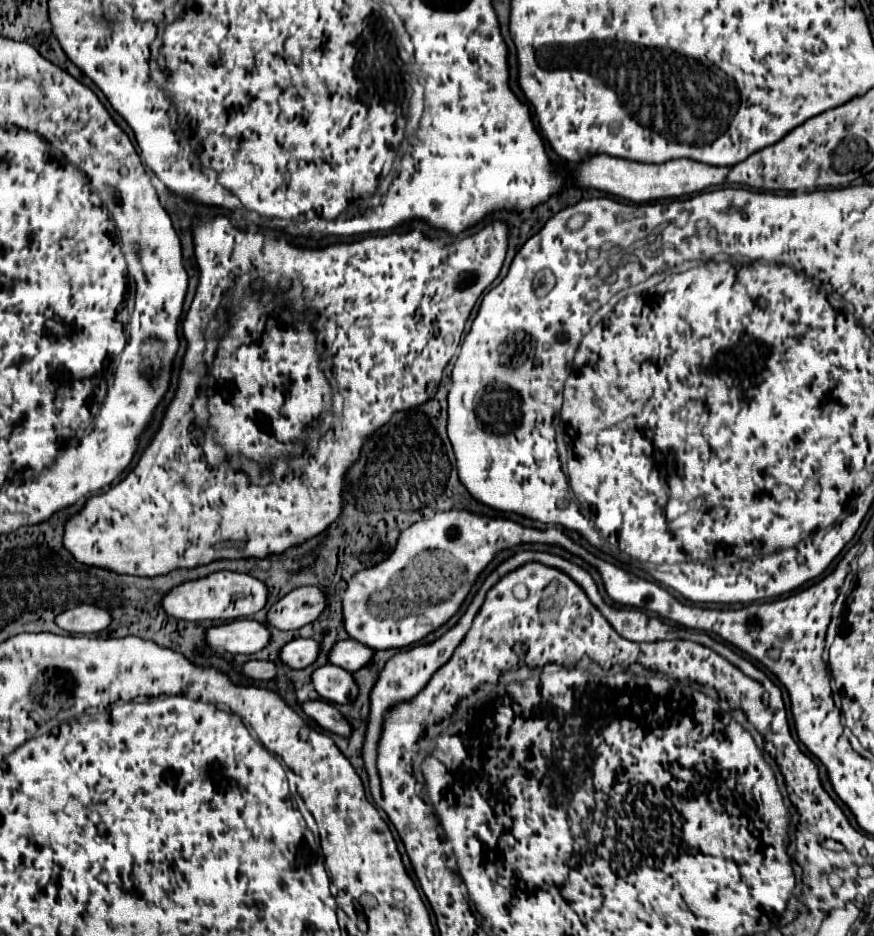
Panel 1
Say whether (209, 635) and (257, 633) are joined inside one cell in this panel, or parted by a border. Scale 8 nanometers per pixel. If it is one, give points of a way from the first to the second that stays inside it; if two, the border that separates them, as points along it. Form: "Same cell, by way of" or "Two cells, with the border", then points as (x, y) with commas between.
Same cell, by way of (233, 635)

